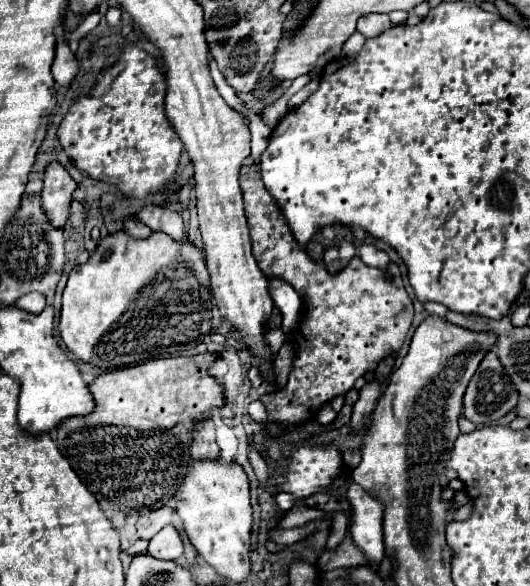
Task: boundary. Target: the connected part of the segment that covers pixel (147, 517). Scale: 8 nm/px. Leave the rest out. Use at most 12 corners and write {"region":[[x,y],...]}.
{"region":[[158,508],[140,516],[138,536],[150,540],[178,520],[174,508]]}

